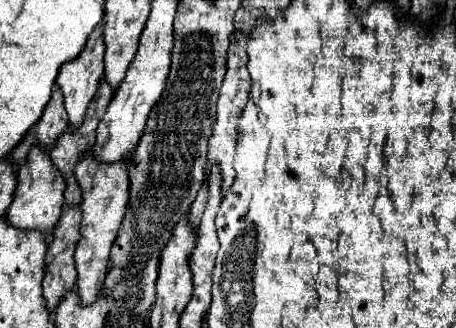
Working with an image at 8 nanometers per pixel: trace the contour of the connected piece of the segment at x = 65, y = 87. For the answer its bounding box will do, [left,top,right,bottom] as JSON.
[56,23,104,129]

